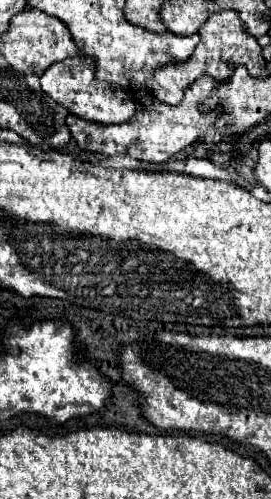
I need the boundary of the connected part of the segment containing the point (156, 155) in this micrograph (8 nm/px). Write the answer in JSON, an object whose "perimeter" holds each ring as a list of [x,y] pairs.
{"perimeter":[[[211,76],[197,78],[185,92],[185,98],[179,106],[169,106],[165,102],[155,100],[153,96],[145,96],[137,102],[137,114],[123,124],[99,124],[93,120],[85,120],[81,116],[69,114],[65,120],[73,138],[77,140],[81,150],[89,152],[101,152],[107,156],[131,156],[141,158],[145,162],[167,162],[177,152],[191,146],[203,132],[207,132],[223,114],[221,106],[217,106],[211,112],[201,112],[199,106],[225,82],[217,82]]]}

